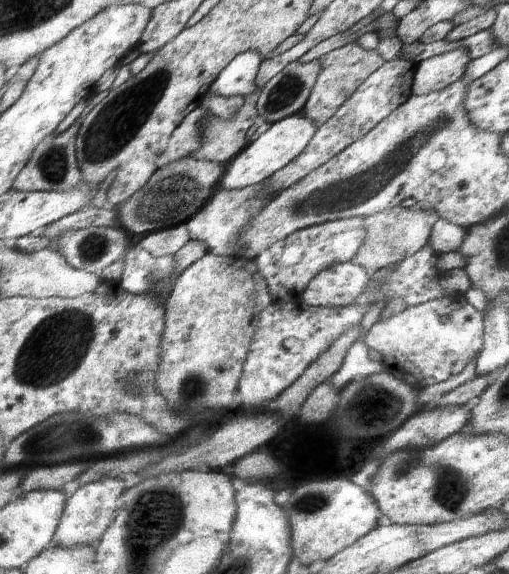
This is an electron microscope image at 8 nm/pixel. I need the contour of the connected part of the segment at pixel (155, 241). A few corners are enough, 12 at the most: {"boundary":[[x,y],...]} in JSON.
{"boundary":[[184,223],[146,234],[137,247],[172,256],[188,240]]}

